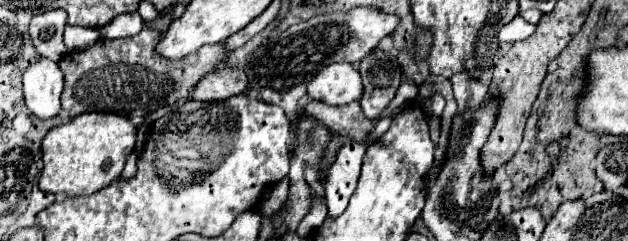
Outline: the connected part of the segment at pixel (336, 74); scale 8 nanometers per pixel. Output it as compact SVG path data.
M346 62L328 64L308 82L308 96L330 106L342 106L350 104L352 100L360 100L360 72Z

